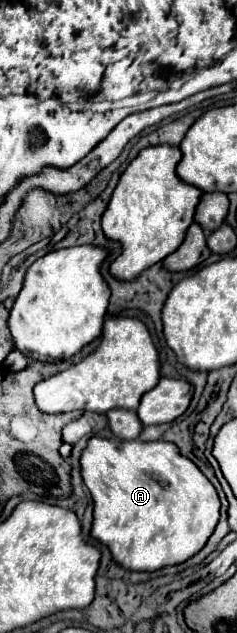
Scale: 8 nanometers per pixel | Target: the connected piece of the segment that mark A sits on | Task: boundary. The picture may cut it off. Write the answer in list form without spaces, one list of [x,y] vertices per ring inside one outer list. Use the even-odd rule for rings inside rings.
[[[91,437],[83,455],[81,455],[81,475],[83,475],[83,481],[85,485],[89,487],[91,491],[91,497],[93,497],[93,503],[95,503],[95,509],[93,509],[93,529],[91,529],[91,535],[95,539],[99,539],[103,545],[109,547],[109,551],[113,553],[113,559],[129,569],[129,571],[157,571],[161,567],[167,567],[167,565],[177,565],[177,563],[183,563],[187,561],[189,557],[193,557],[197,551],[203,549],[203,545],[207,543],[207,539],[214,531],[217,521],[219,521],[219,497],[217,497],[217,491],[211,481],[197,469],[197,465],[193,461],[189,461],[187,457],[183,457],[179,453],[179,449],[175,447],[175,443],[167,443],[167,441],[123,441],[123,439],[103,439],[103,437]],[[127,445],[159,445],[157,449],[145,449],[145,455],[127,455]]]

